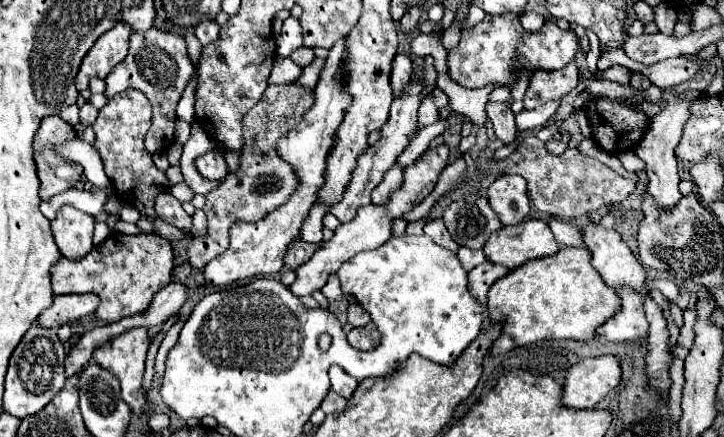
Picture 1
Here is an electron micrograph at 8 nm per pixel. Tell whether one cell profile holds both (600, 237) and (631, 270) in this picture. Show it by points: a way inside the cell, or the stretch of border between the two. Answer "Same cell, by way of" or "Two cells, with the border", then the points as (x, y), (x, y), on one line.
Same cell, by way of (613, 253)

